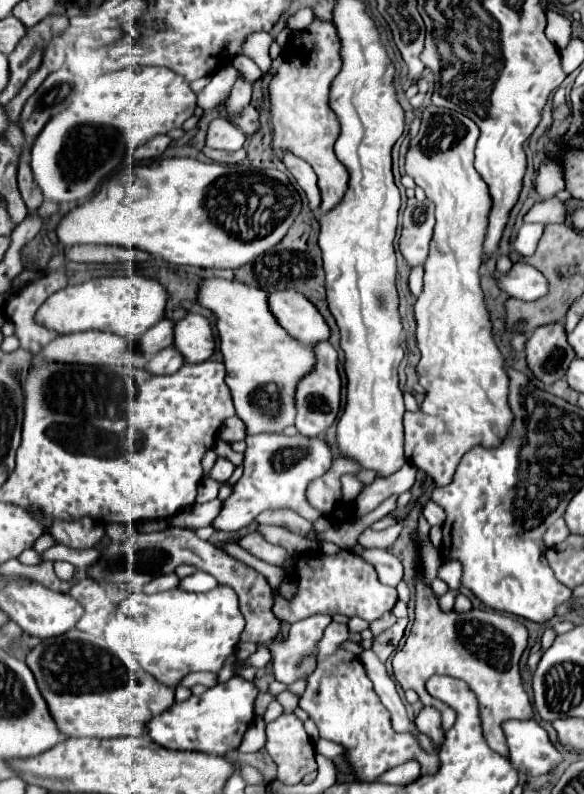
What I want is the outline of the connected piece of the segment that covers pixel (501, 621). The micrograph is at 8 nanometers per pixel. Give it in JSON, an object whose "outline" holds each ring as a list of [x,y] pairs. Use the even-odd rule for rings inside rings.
{"outline":[[[421,561],[417,563],[417,573],[419,577],[415,579],[413,585],[415,621],[405,641],[405,647],[397,651],[393,657],[393,675],[403,689],[412,689],[418,694],[423,706],[437,707],[441,711],[443,731],[449,731],[453,727],[457,713],[427,692],[425,687],[427,677],[439,673],[467,681],[467,685],[477,695],[485,741],[493,751],[507,757],[507,743],[501,731],[501,723],[505,719],[533,717],[533,707],[529,703],[527,693],[523,691],[519,675],[519,659],[527,647],[527,629],[523,627],[523,623],[491,611],[481,611],[481,609],[471,609],[465,613],[441,611],[439,599],[429,597],[429,593],[435,591],[423,579]]]}

